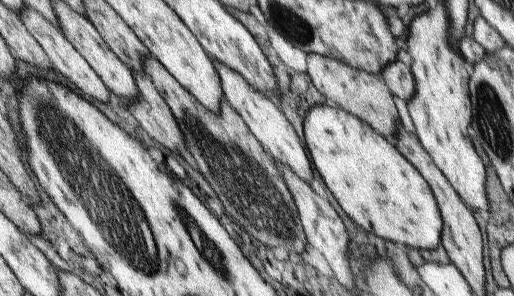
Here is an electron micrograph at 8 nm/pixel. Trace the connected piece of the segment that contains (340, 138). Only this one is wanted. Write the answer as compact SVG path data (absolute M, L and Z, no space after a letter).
M328 104L307 111L303 132L314 167L352 221L395 244L436 251L445 227L439 205L426 180L394 145L360 118Z

